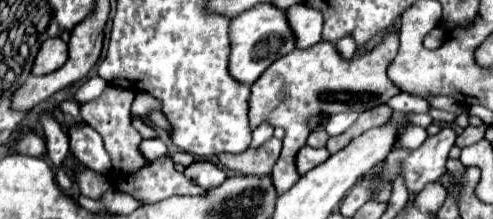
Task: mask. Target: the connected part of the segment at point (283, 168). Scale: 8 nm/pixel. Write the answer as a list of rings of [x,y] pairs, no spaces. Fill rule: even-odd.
[[[389,32],[379,46],[365,52],[361,58],[343,60],[337,52],[335,44],[327,44],[321,40],[319,44],[307,50],[293,50],[291,54],[273,62],[251,86],[249,96],[249,120],[251,128],[261,122],[271,122],[273,126],[281,126],[287,134],[283,138],[283,152],[271,172],[273,184],[279,194],[285,194],[297,180],[299,174],[295,170],[295,154],[309,136],[307,120],[313,114],[337,114],[347,110],[367,110],[379,104],[385,104],[391,96],[399,92],[395,84],[387,78],[387,66],[397,56],[399,50],[399,34]],[[335,94],[373,94],[373,96],[335,96]]]

